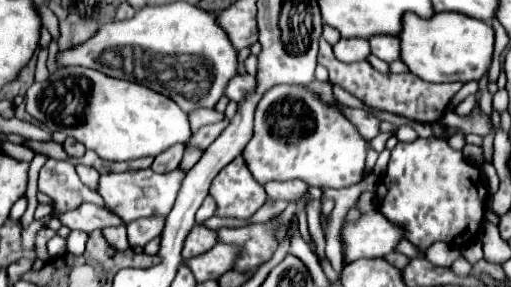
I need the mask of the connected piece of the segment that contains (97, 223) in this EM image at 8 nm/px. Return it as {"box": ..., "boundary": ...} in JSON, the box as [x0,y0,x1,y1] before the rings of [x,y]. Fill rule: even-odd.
{"box":[57,204,123,232],"boundary":[[[81,204],[77,210],[59,214],[57,218],[63,222],[63,226],[67,226],[71,230],[83,230],[83,232],[93,232],[93,230],[103,230],[103,228],[123,224],[123,220],[119,220],[119,216],[115,216],[109,210],[95,206],[95,204]]]}

